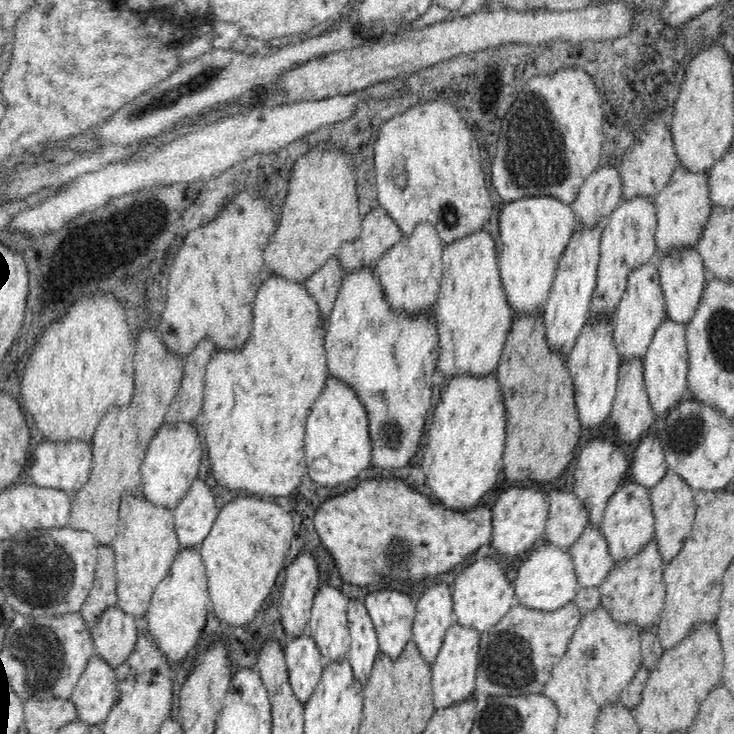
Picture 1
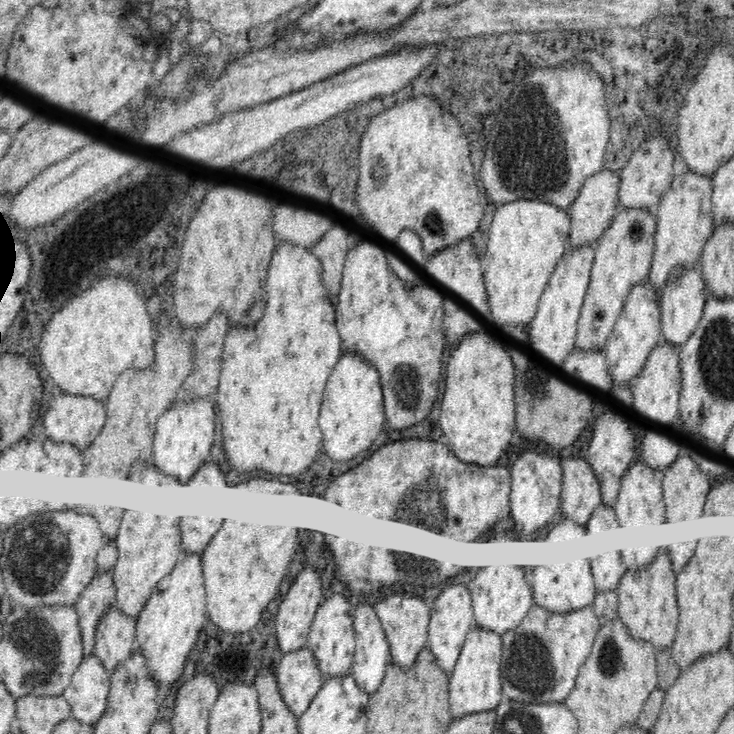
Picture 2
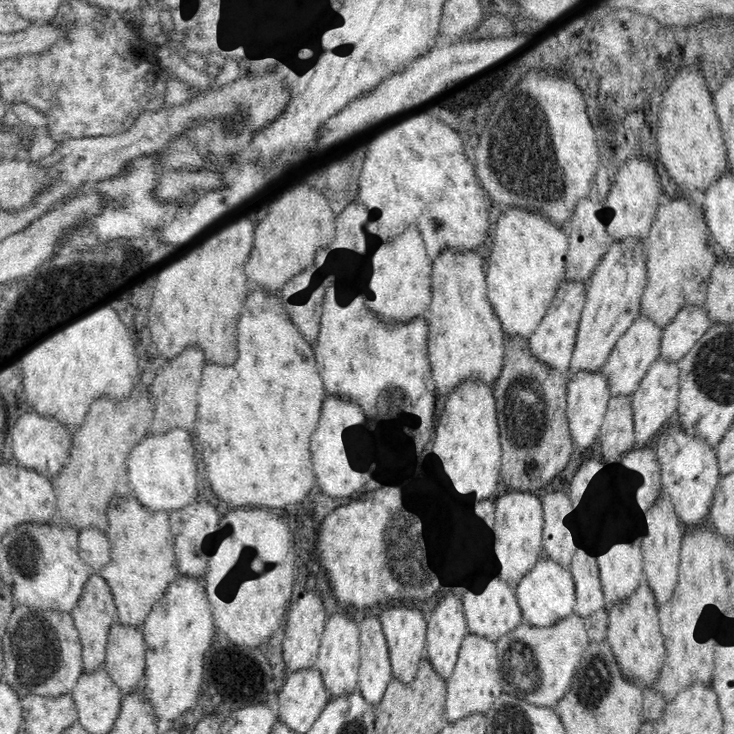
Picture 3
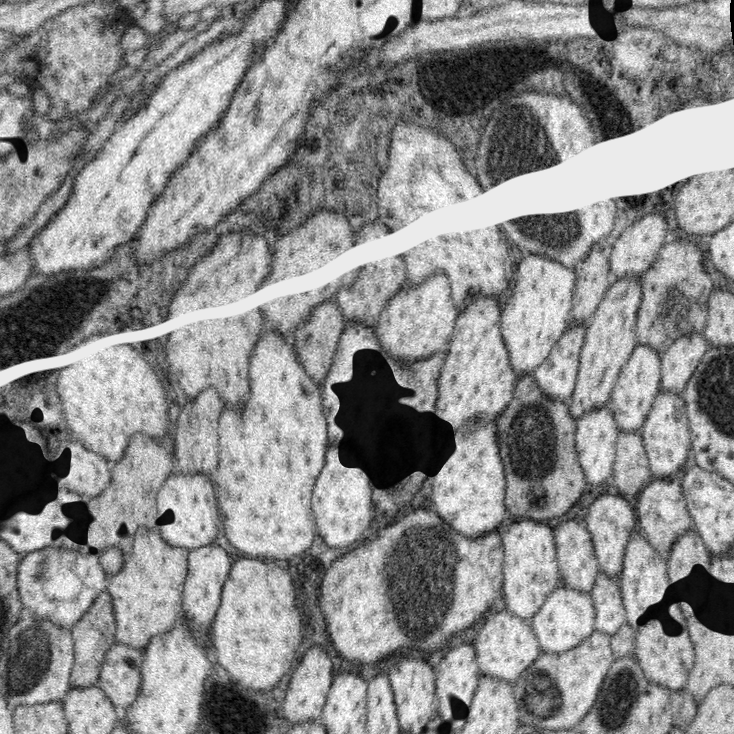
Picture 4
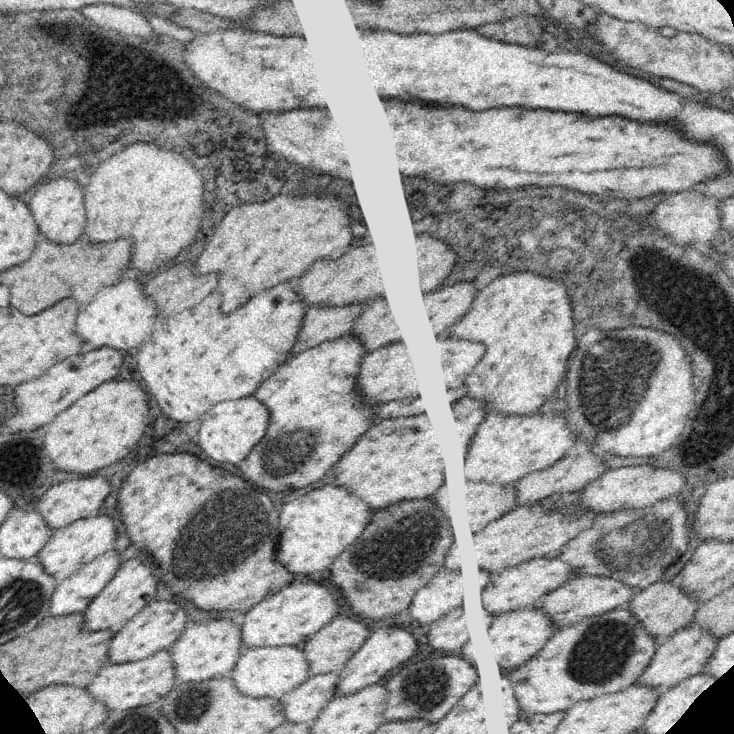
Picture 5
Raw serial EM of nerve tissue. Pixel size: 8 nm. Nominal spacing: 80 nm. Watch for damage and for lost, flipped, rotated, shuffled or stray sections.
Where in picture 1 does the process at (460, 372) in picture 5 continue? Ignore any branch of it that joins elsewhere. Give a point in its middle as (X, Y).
(412, 272)

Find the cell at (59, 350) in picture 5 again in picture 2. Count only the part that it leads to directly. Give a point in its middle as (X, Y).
(150, 546)

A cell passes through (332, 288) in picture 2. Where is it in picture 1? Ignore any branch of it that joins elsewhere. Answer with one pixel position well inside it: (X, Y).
(325, 283)

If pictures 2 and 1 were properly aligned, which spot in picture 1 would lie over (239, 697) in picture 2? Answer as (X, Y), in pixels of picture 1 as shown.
(248, 694)

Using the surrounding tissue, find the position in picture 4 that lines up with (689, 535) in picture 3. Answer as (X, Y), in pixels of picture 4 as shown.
(717, 548)

